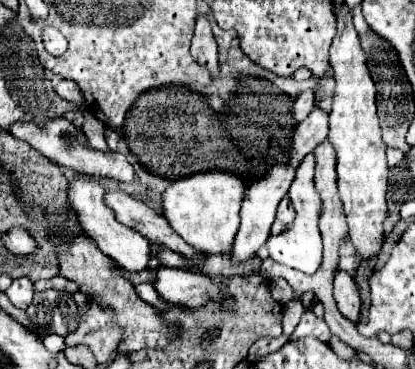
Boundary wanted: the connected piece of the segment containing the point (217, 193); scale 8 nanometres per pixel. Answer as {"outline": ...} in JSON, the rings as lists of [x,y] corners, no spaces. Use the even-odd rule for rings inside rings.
{"outline":[[[207,171],[173,181],[163,191],[163,217],[189,245],[205,253],[225,253],[239,229],[243,179],[231,171]]]}

